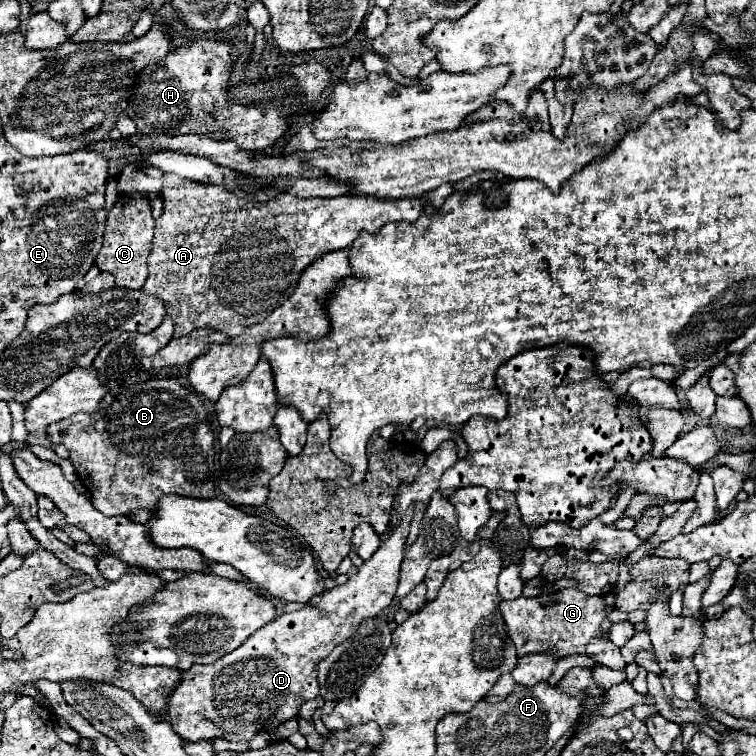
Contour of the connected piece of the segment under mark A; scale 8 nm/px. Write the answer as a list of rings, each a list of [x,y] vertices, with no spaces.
[[[189,179],[165,183],[161,199],[163,213],[153,227],[143,291],[165,301],[167,315],[175,325],[175,337],[183,337],[205,327],[223,331],[231,339],[237,337],[247,325],[263,321],[273,309],[277,309],[277,305],[281,305],[281,301],[291,297],[299,275],[317,257],[353,245],[361,231],[375,233],[387,223],[417,221],[423,209],[419,197],[397,201],[373,201],[371,197],[349,195],[333,199],[299,199],[289,193],[281,193],[267,203],[261,203],[255,197],[239,197],[225,187],[201,185]]]

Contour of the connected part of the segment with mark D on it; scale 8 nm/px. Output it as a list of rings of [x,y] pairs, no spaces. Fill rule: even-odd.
[[[405,513],[405,521],[387,537],[383,537],[379,549],[373,553],[371,559],[363,561],[363,565],[357,569],[357,575],[353,575],[345,585],[337,585],[323,595],[313,597],[307,607],[295,613],[283,613],[275,621],[267,623],[265,627],[257,629],[239,649],[233,653],[217,659],[211,665],[193,665],[189,671],[183,673],[183,681],[177,685],[173,695],[169,697],[169,717],[173,731],[187,739],[187,741],[201,741],[201,739],[229,739],[229,741],[251,741],[251,737],[259,731],[269,731],[279,727],[281,723],[293,719],[299,715],[299,707],[319,695],[319,681],[317,681],[317,665],[321,659],[325,659],[335,645],[349,639],[359,623],[367,617],[377,617],[385,607],[391,605],[401,561],[403,561],[403,549],[409,533],[409,521],[413,519],[413,513]]]

